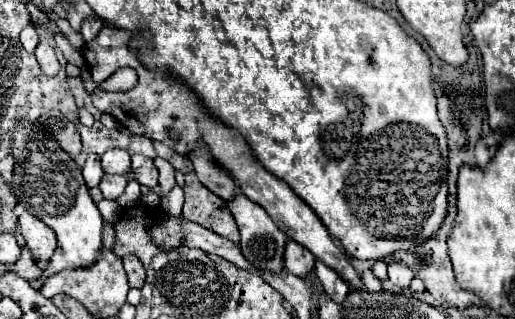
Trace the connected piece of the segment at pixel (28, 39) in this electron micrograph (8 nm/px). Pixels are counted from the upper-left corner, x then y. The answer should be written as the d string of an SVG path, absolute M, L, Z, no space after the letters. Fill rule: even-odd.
M32 24L22 30L20 42L22 42L22 46L24 46L28 52L34 52L34 48L36 48L36 44L38 44L38 32L36 32L36 28L34 28Z

